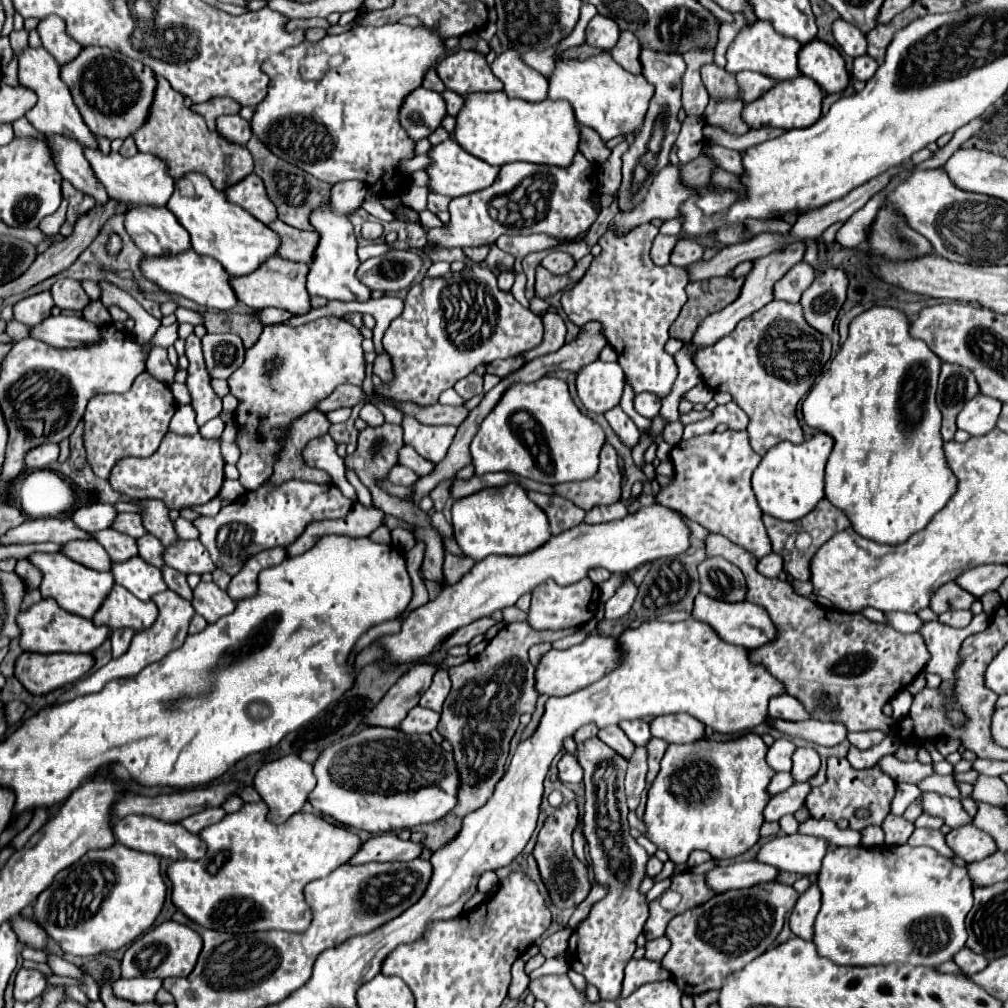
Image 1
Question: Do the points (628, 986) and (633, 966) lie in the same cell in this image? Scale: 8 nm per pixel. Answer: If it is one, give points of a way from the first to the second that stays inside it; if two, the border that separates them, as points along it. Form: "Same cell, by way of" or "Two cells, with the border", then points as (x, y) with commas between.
Same cell, by way of (633, 976)

